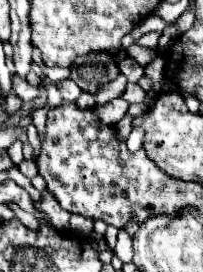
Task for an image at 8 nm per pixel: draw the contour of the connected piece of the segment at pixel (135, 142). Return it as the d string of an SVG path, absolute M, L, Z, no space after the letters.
M132 128L132 134L126 140L128 150L140 150L144 146L144 130L142 128Z

